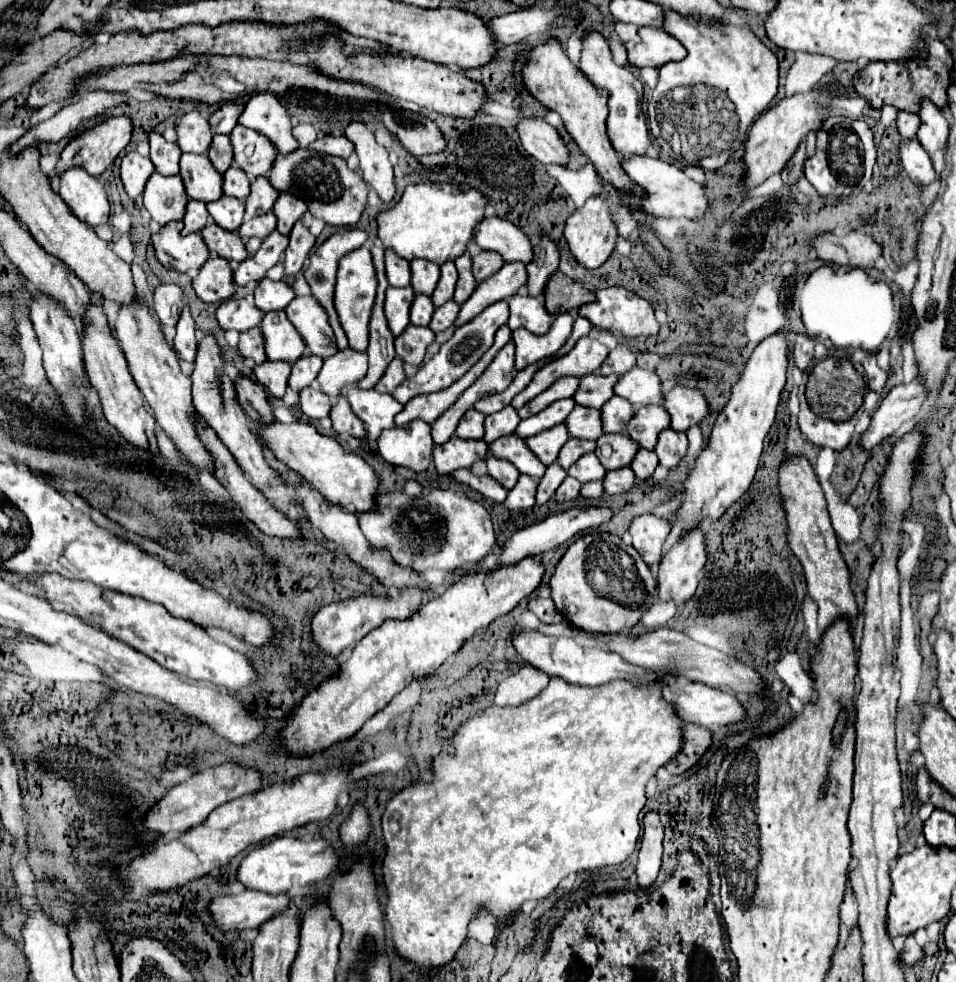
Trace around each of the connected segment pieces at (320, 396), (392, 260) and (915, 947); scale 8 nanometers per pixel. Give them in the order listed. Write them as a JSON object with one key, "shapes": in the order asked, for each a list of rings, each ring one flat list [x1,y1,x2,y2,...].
{"shapes":[[[307,386,299,392,299,406,303,410,305,416,309,416,311,420,321,420,325,416,329,416,331,410,331,400,327,394,323,394,317,386]],[[385,250,385,270,387,270,387,282,393,288,405,288,411,280,411,268,409,262,401,256,397,256,393,250]],[[909,936,905,942,905,950,901,952,901,960,905,960,905,966,913,966,919,958,923,958,923,948,915,942,913,936]]]}

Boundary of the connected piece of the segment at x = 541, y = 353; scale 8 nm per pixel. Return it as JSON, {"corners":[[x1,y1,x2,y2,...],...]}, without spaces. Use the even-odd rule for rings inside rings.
{"corners":[[557,314,551,326,551,332,547,336,535,336,523,328,513,332,513,342,515,342,515,368,523,370,529,364,535,364,541,358,553,356,569,338,573,328,573,316,567,314]]}

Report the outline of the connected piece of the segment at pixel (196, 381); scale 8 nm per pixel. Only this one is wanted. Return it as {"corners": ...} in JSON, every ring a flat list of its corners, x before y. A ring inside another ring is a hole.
{"corners":[[205,334,199,342,191,382,193,382,193,406,195,406,195,410,199,414,203,414,207,424,211,424,211,428,215,428,215,432,219,434,223,444,227,444,227,448,231,450,231,454,237,460,237,464,243,468,243,474,247,476,247,480,251,480,251,484,255,484,255,488,263,490,263,494,271,500,271,504,275,504,275,508,279,508,281,512,287,512,289,504,287,504,287,500,283,500,283,484,279,484,277,472,263,458,263,450,261,450,261,444,259,444,257,434,253,430,253,424,237,402,235,384,223,368,221,348,219,348,215,336,211,336,211,334]]}

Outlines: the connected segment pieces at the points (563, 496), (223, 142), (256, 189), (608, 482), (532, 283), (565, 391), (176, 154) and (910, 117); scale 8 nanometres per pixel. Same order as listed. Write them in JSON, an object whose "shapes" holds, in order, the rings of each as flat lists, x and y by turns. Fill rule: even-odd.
{"shapes":[[[567,476,567,478,563,480,563,484,561,484,561,488,555,492,555,500,557,500,559,504,573,502,573,500,577,500,577,498,579,498,579,490,581,490,579,480,575,480,575,478]],[[215,136,211,146,209,146,209,160,213,164,213,168,221,174,225,174,225,170,231,166,231,142,229,136]],[[265,176,255,178,251,182,251,194,245,200,247,218,267,214,273,208,277,196,279,196,279,192,275,188,271,188,271,184,269,184,269,180]],[[629,466,609,470,603,478,603,490,605,494,625,494,635,482,635,474,631,472]],[[547,236,541,238,541,242,535,246,535,260,527,264,527,290,529,296,541,296,545,292,547,280,557,272,559,268,559,250,555,242,547,240]],[[559,378,555,384,551,384,551,388,547,388,545,392,541,392,539,396,535,396,531,402,527,402,523,408,517,410,519,418,529,418,541,410,545,410,549,404,553,404,559,398,571,398,575,394,579,386,579,378]],[[157,132,149,134,149,144,151,144,151,162,155,164,155,170,163,176,177,174,179,172,179,158,181,158,179,146,173,142,167,142]],[[899,110,899,114,897,114,897,130,899,130,899,134,901,134,903,140,915,138,915,132,919,130,919,124,921,124,921,120,919,120,917,114]]]}

